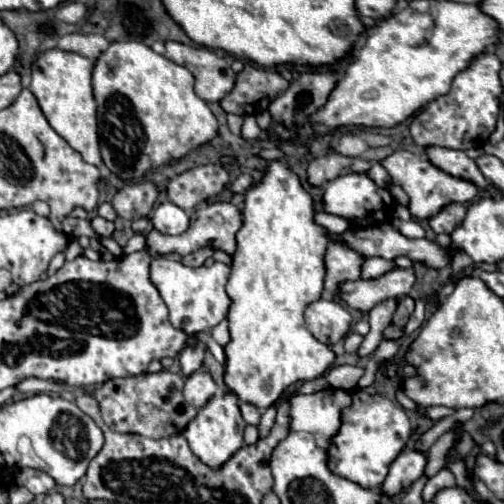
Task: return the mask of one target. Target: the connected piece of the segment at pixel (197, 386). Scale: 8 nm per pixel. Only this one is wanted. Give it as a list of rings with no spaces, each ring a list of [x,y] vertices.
[[[196,371],[190,377],[186,377],[184,385],[184,399],[194,405],[196,409],[204,407],[216,393],[216,383],[212,381],[210,373],[206,371]]]

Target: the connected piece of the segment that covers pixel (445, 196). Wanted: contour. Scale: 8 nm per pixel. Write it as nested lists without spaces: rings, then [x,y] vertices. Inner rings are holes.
[[[394,151],[386,159],[382,159],[380,165],[390,173],[392,183],[400,185],[406,191],[406,195],[410,199],[408,209],[414,219],[430,219],[442,207],[446,207],[450,203],[470,203],[478,195],[478,189],[474,183],[464,181],[464,179],[456,179],[456,177],[440,171],[438,167],[434,167],[430,161],[416,157],[410,151]]]

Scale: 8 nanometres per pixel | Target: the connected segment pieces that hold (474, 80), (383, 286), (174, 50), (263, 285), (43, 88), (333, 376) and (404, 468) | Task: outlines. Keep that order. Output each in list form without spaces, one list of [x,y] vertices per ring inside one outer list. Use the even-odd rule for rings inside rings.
[[[482,53],[468,69],[458,73],[452,81],[450,93],[428,103],[410,123],[410,135],[420,147],[446,147],[446,149],[480,149],[490,133],[496,129],[498,97],[502,93],[500,73],[502,63],[494,53]]]
[[[392,269],[390,273],[378,277],[378,279],[356,279],[356,281],[344,281],[338,287],[338,297],[350,307],[358,309],[362,313],[368,313],[372,307],[386,299],[400,299],[410,293],[414,285],[414,271],[412,269]]]
[[[166,41],[164,55],[194,75],[194,91],[204,101],[220,101],[234,87],[236,73],[212,49]]]
[[[272,161],[262,183],[248,189],[242,215],[244,225],[236,237],[238,249],[232,255],[232,271],[226,285],[226,293],[232,303],[226,317],[230,327],[230,341],[224,347],[224,383],[240,401],[246,401],[264,411],[290,385],[322,377],[336,359],[336,353],[328,345],[320,343],[304,325],[304,309],[318,301],[324,289],[322,253],[330,241],[326,237],[326,229],[314,223],[310,195],[304,191],[300,179],[284,161]]]
[[[50,49],[42,53],[32,65],[32,81],[28,89],[38,99],[38,105],[48,119],[50,127],[76,149],[86,163],[102,167],[98,145],[97,105],[92,95],[92,69],[94,63],[78,53]]]
[[[338,365],[338,367],[332,367],[328,371],[328,383],[334,387],[334,389],[344,389],[344,391],[352,391],[358,383],[358,379],[362,377],[364,369],[362,367],[352,367],[352,365]]]
[[[406,449],[402,451],[392,463],[390,471],[382,483],[382,495],[384,497],[394,497],[396,493],[406,491],[422,473],[426,467],[426,455],[416,451],[416,449]]]

